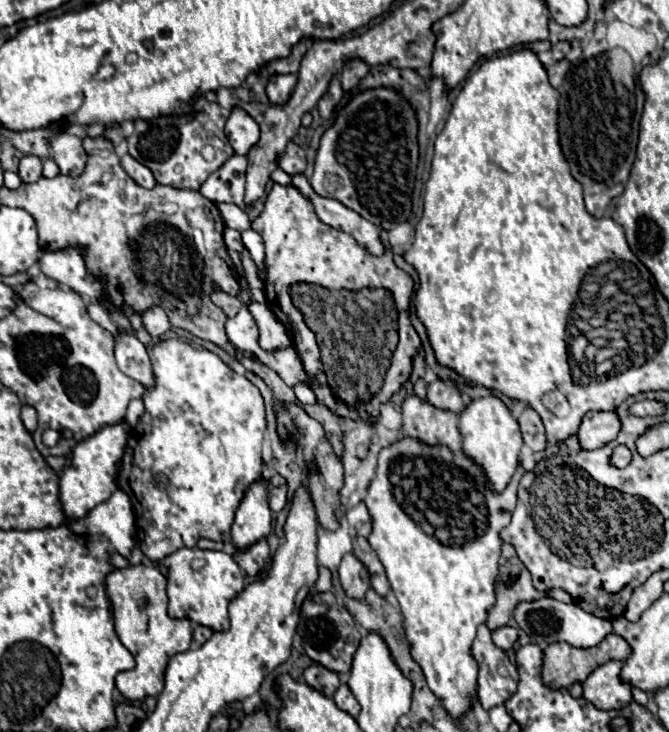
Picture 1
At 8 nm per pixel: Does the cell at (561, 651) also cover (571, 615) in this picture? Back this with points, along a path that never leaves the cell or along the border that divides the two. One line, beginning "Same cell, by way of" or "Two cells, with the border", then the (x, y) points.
Two cells, with the border (543, 649), (555, 642), (567, 642), (567, 644), (571, 644), (575, 648), (594, 648), (609, 634), (614, 633)

